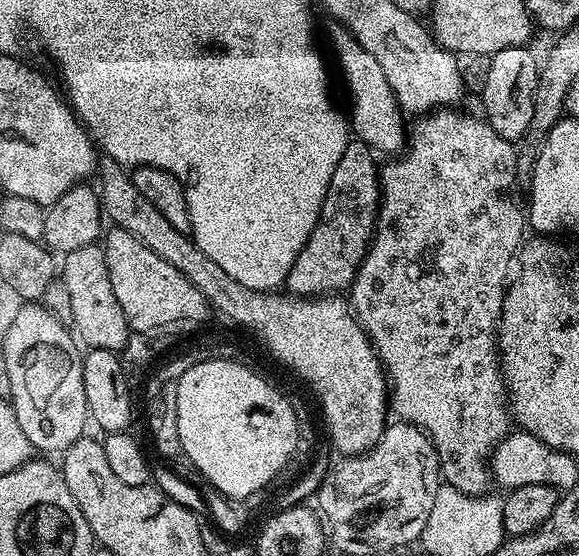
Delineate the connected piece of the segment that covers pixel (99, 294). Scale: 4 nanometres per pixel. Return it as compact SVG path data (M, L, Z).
M98 244L77 247L77 251L62 258L63 273L61 279L69 290L69 303L73 306L70 324L78 340L87 349L104 349L119 353L125 347L129 336L125 311L113 295L113 283L109 283L109 267L105 255Z

